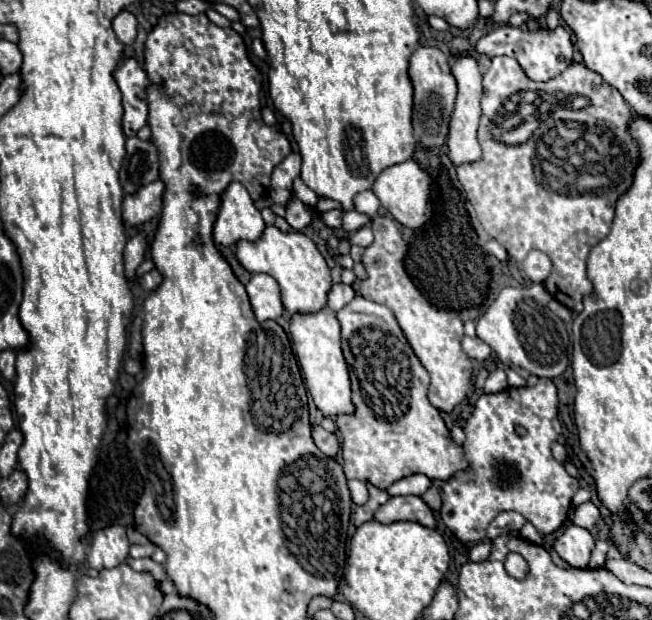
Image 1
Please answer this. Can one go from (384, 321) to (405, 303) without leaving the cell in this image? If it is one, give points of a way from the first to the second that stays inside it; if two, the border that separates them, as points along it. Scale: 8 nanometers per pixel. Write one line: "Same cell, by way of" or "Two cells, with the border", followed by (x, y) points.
Two cells, with the border (357, 294), (370, 301), (380, 303), (380, 305), (385, 305), (392, 311), (420, 363)

